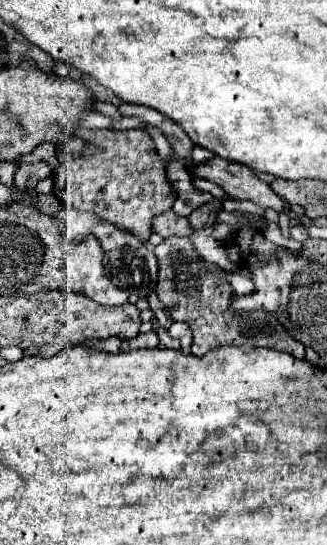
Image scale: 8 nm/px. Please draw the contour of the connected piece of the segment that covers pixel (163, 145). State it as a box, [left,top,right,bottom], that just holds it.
[144,125,172,161]

